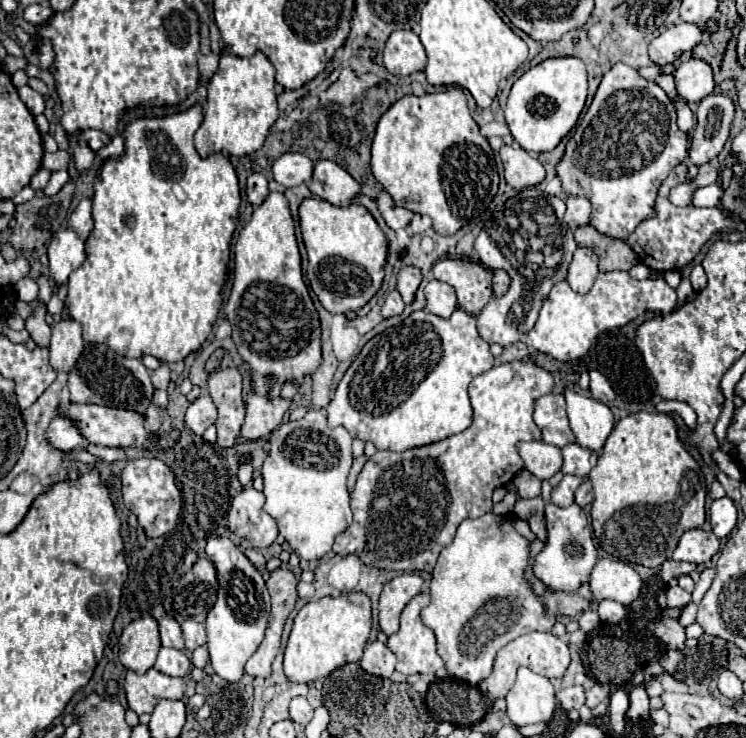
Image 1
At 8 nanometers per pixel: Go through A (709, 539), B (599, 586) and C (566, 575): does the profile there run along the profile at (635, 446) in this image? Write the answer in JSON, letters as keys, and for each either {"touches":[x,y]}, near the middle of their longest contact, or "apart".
{"A":{"touches":[681,536]},"B":{"touches":[621,559]},"C":{"touches":[592,533]}}

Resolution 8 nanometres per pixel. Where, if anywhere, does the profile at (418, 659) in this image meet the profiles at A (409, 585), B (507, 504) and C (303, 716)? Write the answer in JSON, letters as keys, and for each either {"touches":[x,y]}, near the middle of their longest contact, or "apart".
{"A":{"touches":[401,611]},"B":"apart","C":"apart"}

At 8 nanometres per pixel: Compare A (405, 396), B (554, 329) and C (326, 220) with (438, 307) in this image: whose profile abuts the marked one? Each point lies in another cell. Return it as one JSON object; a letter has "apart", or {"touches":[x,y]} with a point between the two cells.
{"A":{"touches":[440,315]},"B":"apart","C":"apart"}

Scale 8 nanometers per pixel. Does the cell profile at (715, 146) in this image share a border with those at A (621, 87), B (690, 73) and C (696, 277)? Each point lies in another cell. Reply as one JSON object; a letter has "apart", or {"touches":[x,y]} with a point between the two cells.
{"A":{"touches":[688,148]},"B":{"touches":[704,97]},"C":"apart"}

